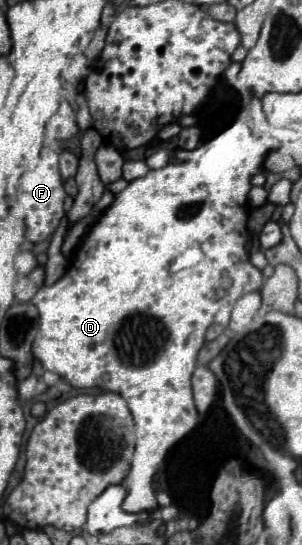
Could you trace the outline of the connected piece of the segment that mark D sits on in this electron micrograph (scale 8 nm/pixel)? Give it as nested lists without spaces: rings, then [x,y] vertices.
[[[236,121],[236,127],[228,127],[226,131],[222,131],[214,139],[202,143],[194,151],[176,151],[176,157],[184,159],[184,161],[178,165],[166,165],[162,169],[148,171],[148,175],[134,179],[124,191],[120,191],[114,197],[114,203],[106,209],[104,217],[90,229],[82,247],[76,251],[70,271],[54,285],[42,285],[40,291],[32,299],[32,303],[36,303],[36,307],[40,311],[40,329],[32,343],[32,353],[36,359],[42,361],[44,369],[58,373],[62,379],[66,379],[72,387],[78,387],[78,389],[100,387],[104,391],[114,391],[124,397],[124,401],[128,403],[128,407],[132,411],[132,417],[136,421],[136,449],[134,449],[130,473],[124,483],[126,497],[122,501],[122,509],[126,513],[152,513],[154,509],[158,509],[158,499],[156,499],[156,491],[154,491],[154,475],[160,471],[160,465],[166,459],[168,451],[198,425],[198,411],[196,411],[196,405],[192,399],[190,377],[192,377],[192,371],[196,369],[196,355],[198,355],[200,347],[204,345],[206,329],[214,323],[226,328],[234,303],[242,295],[260,289],[264,283],[262,271],[258,271],[250,263],[244,245],[248,241],[246,219],[248,219],[248,191],[252,187],[250,177],[254,173],[262,171],[262,161],[264,161],[266,153],[274,147],[280,147],[280,143],[274,137],[254,135],[252,129],[246,125],[246,121]]]

